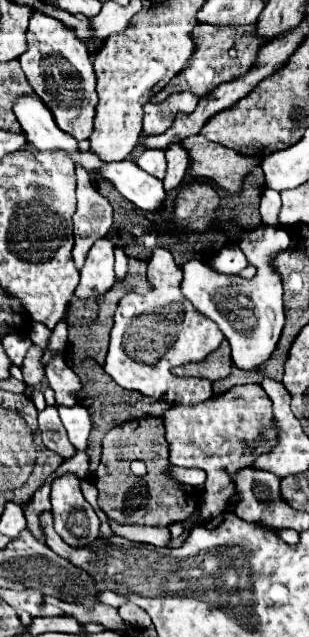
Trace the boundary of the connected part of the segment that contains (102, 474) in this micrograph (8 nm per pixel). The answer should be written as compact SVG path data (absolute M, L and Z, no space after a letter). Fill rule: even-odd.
M142 417L126 421L122 427L114 427L102 439L102 459L94 473L94 485L98 487L98 507L120 525L148 525L168 527L176 521L184 521L198 505L198 491L188 485L178 485L166 477L168 443L164 441L164 425L160 417ZM140 459L146 463L148 473L136 477L130 471L130 461Z

